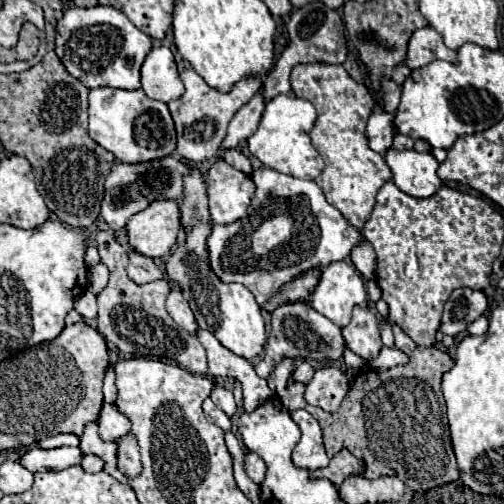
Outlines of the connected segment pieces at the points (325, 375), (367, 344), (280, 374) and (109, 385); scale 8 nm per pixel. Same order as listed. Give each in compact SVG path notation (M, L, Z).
M329 363L329 365L319 365L315 371L313 381L305 387L305 401L309 405L321 407L323 411L337 411L341 401L345 399L347 393L347 377L345 373Z
M361 305L353 309L351 323L343 327L343 337L345 337L347 347L355 355L359 355L365 363L375 359L383 347L379 323L375 315L367 307L361 307Z
M285 359L285 361L281 361L281 363L275 367L275 371L269 375L267 385L269 385L269 389L271 389L273 393L279 393L279 391L285 389L287 379L289 379L289 375L291 375L291 367L293 367L293 359Z
M107 369L105 379L103 379L103 395L105 395L105 403L115 401L117 397L117 389L115 389L115 373L113 369Z

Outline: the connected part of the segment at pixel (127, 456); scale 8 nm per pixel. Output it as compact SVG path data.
M119 437L119 469L129 475L135 477L141 473L141 461L139 461L139 447L135 437Z

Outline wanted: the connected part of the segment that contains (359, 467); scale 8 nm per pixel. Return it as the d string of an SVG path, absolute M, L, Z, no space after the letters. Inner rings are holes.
M341 449L325 469L317 469L311 473L311 479L329 479L333 485L341 485L343 479L351 475L363 475L365 465L361 459L351 455L347 449Z

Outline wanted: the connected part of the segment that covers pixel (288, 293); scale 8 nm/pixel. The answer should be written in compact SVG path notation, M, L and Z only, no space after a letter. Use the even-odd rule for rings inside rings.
M311 269L311 273L303 273L303 277L295 277L295 281L283 285L283 289L279 289L279 293L271 297L271 301L267 301L263 309L273 313L279 305L287 301L309 301L311 293L315 291L315 285L319 283L319 277L321 277L321 269Z

